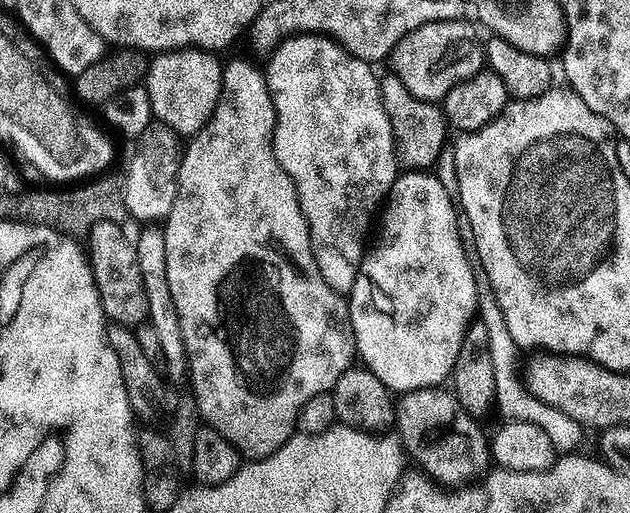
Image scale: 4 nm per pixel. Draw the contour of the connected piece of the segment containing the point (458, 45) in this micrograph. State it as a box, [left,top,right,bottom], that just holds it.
[387,18,483,102]

